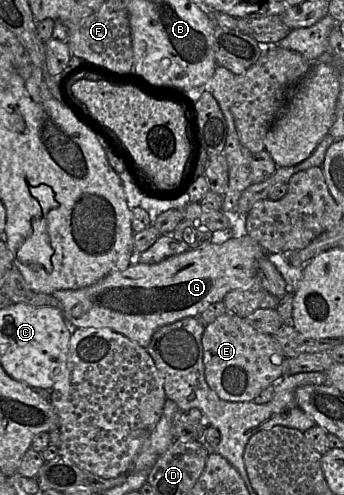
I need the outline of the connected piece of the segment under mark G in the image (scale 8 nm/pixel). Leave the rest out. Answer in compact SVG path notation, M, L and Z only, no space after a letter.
M250 236L214 244L201 245L159 263L131 264L123 271L113 271L96 283L76 290L57 290L52 296L62 304L64 319L76 328L109 328L146 348L159 328L186 317L198 317L211 304L220 302L234 289L251 284L256 276L257 261L267 255Z

